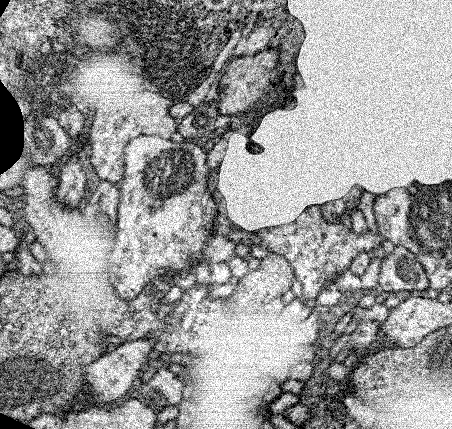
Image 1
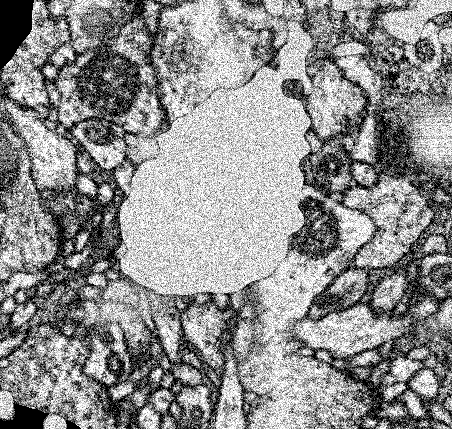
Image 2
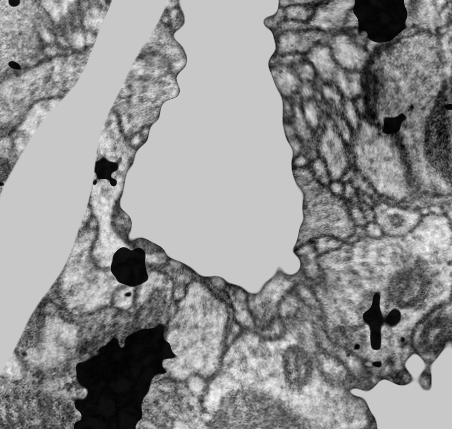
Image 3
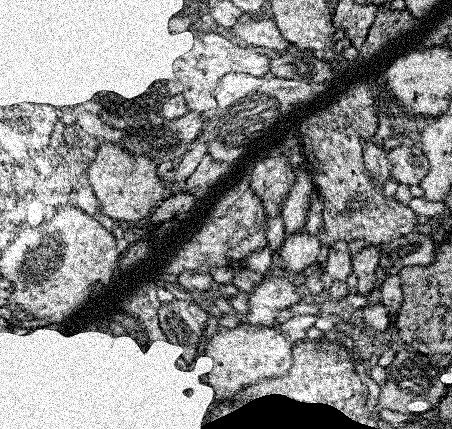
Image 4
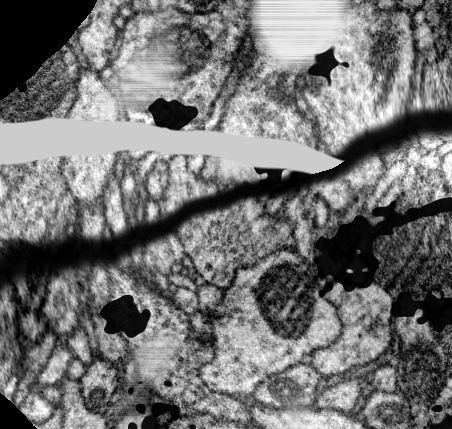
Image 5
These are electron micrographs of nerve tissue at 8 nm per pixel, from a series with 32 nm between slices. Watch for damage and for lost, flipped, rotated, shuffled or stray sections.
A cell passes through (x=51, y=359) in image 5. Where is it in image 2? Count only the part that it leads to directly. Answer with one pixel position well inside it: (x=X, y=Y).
(x=148, y=420)

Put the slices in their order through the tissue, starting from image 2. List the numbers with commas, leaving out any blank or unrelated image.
2, 1, 5, 4, 3

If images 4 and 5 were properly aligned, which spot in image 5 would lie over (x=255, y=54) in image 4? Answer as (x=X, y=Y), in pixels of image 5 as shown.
(x=338, y=369)

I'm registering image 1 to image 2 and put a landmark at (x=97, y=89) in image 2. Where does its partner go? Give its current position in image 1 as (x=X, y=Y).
(x=439, y=232)

